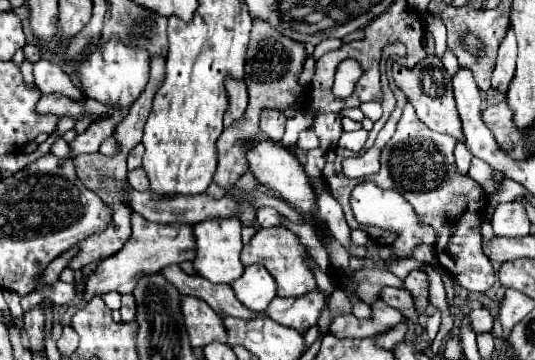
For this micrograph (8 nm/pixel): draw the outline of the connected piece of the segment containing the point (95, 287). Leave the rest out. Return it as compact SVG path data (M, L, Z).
M132 214L132 236L124 244L120 252L102 260L96 270L88 276L84 284L84 300L92 300L92 296L100 296L106 292L120 292L128 294L134 290L140 276L148 272L158 272L164 266L182 264L184 260L194 260L194 238L192 238L192 224L176 222L176 224L156 224L144 220L140 214Z

